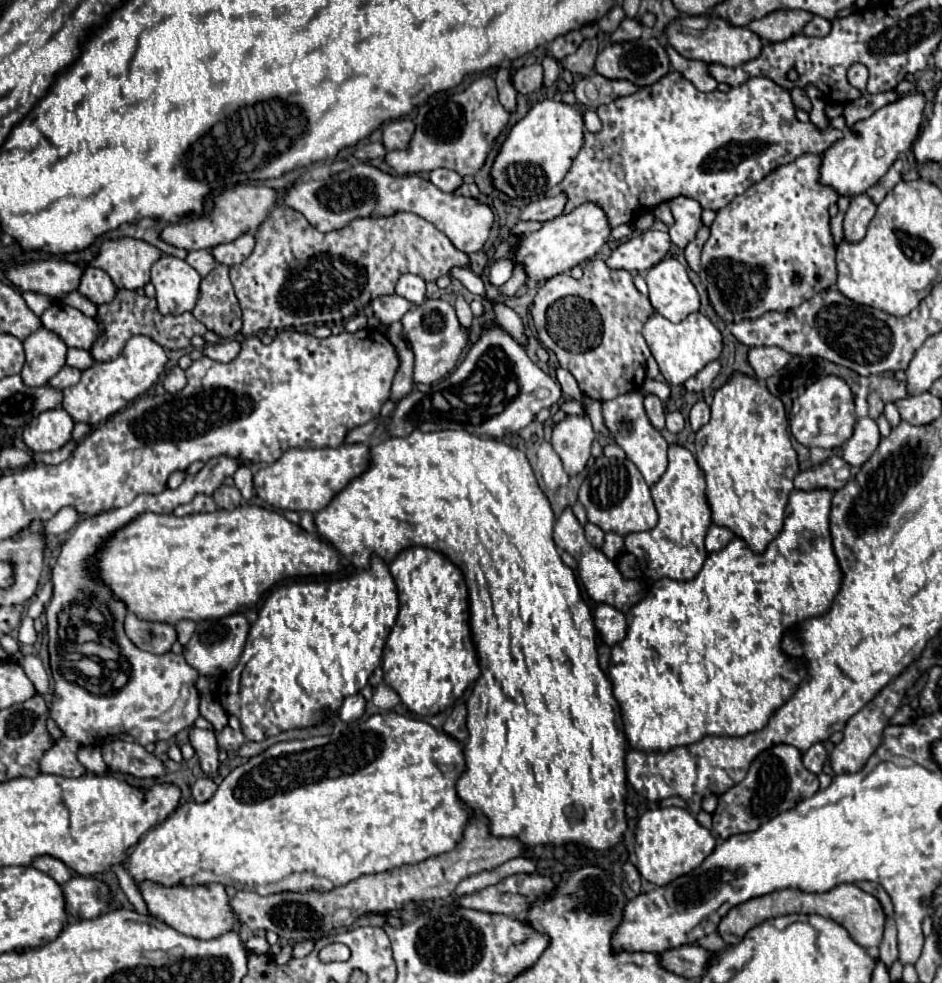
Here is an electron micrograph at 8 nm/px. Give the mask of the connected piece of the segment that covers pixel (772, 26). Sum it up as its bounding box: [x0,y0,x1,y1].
[746,9,812,41]

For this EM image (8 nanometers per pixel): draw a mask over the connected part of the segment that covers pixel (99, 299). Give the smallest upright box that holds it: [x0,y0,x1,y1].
[78,267,116,305]

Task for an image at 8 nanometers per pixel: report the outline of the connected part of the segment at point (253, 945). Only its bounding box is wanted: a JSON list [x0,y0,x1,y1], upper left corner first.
[244,937,270,955]

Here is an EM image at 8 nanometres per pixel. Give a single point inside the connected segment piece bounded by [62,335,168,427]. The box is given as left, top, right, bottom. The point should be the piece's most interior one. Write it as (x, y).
(104, 388)

